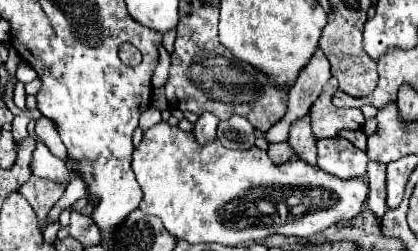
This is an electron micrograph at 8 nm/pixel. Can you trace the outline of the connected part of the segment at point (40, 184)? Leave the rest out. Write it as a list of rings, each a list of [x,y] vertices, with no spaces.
[[[32,176],[16,192],[18,194],[24,194],[24,198],[30,202],[30,206],[38,214],[38,220],[44,222],[48,210],[58,202],[58,198],[64,194],[66,186],[68,186],[68,182],[50,182],[50,180]]]

